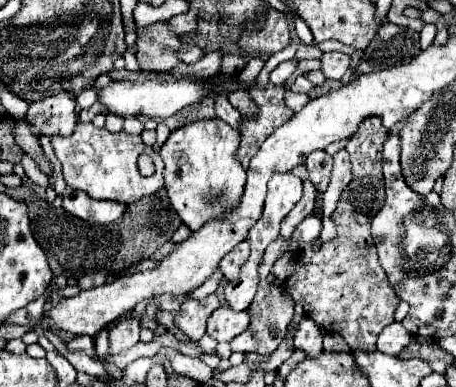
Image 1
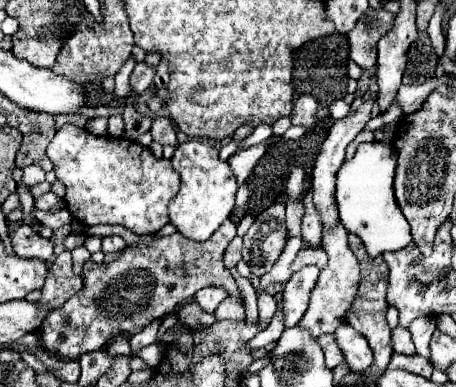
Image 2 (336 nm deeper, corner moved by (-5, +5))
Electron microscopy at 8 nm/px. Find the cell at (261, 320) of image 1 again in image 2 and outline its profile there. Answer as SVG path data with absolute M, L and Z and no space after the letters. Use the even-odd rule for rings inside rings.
M226 220L208 242L192 242L180 232L162 238L144 236L142 244L126 246L124 252L108 264L84 262L84 288L44 320L40 328L42 346L58 358L78 360L86 352L106 348L118 334L126 338L134 336L154 318L172 314L176 306L186 304L206 286L222 286L230 296L242 300L232 274L222 264L222 254L234 236L236 226L232 220Z

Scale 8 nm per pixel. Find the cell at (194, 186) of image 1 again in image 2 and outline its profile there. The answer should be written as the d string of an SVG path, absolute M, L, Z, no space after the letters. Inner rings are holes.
M196 138L178 144L170 162L182 180L180 192L168 206L170 222L188 240L204 242L218 230L218 226L230 216L230 212L234 208L234 196L238 190L236 176L232 174L228 162L222 162L218 158L216 148L212 148L208 142L196 140Z

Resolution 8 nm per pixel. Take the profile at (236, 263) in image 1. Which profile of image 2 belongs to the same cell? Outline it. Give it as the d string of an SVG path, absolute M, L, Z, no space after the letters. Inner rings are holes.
M272 204L260 212L254 224L244 234L242 258L252 274L264 276L270 272L286 244L286 214L284 204Z

